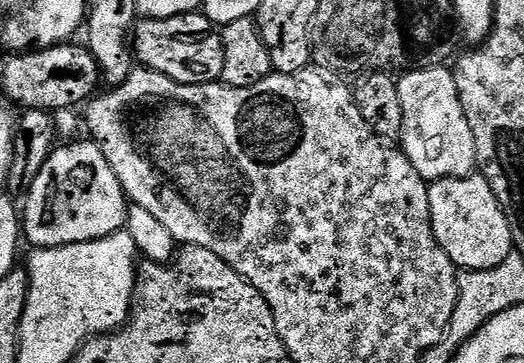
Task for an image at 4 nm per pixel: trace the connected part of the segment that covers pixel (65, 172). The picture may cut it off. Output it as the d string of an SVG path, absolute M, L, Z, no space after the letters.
M64 142L53 148L46 166L42 166L26 193L28 205L23 205L22 208L22 232L27 243L29 240L36 248L57 248L67 244L101 240L113 236L127 225L130 201L124 195L124 188L110 162L104 157L104 152L95 142L76 143L80 142Z

